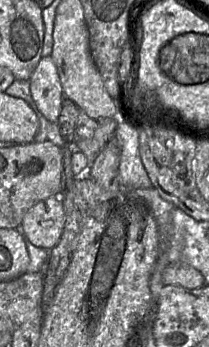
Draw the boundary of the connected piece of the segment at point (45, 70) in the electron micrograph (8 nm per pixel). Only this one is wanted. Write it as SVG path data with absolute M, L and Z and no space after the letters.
M51 56L40 59L28 81L32 98L42 115L47 120L58 123L64 95Z

